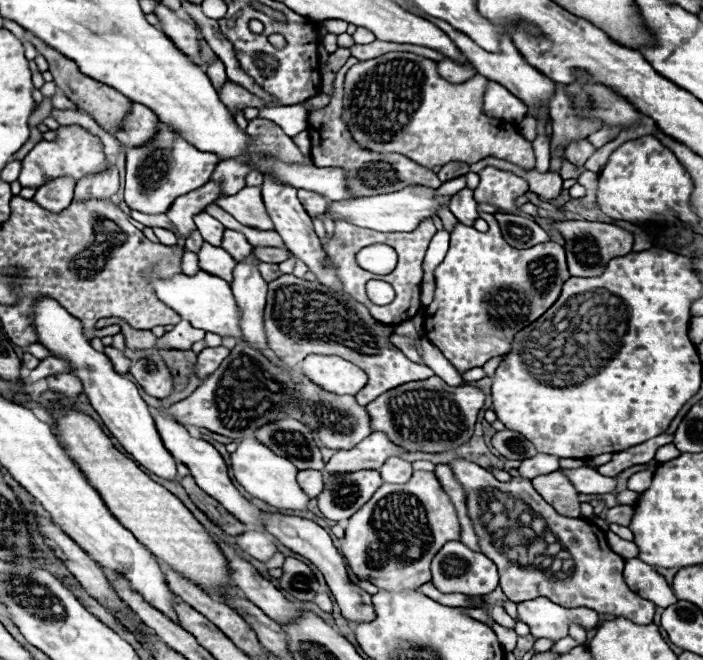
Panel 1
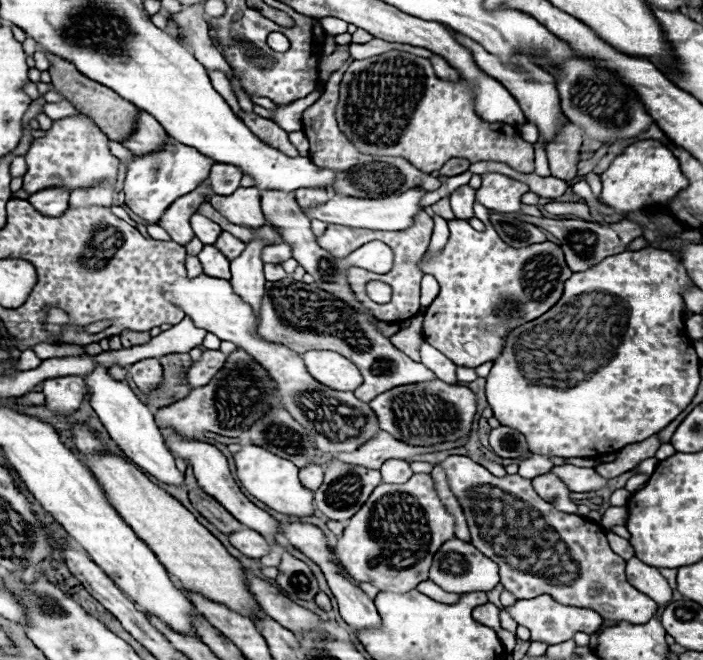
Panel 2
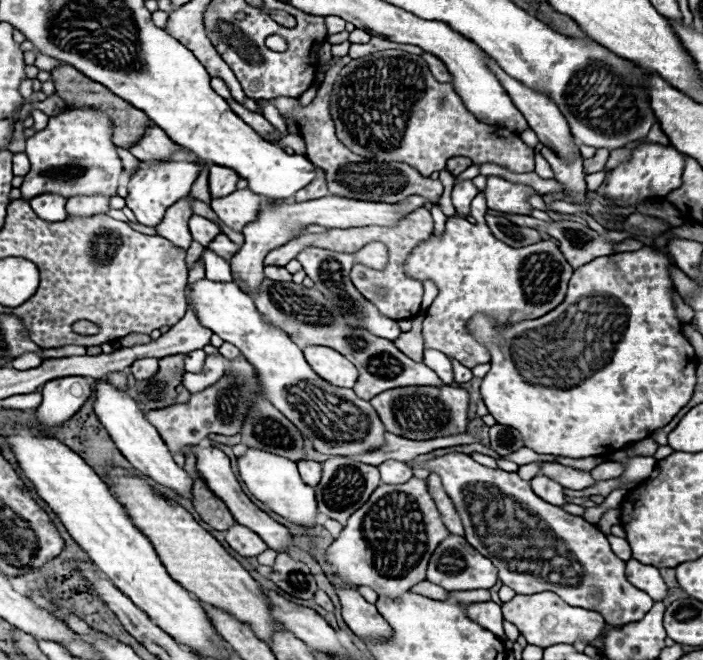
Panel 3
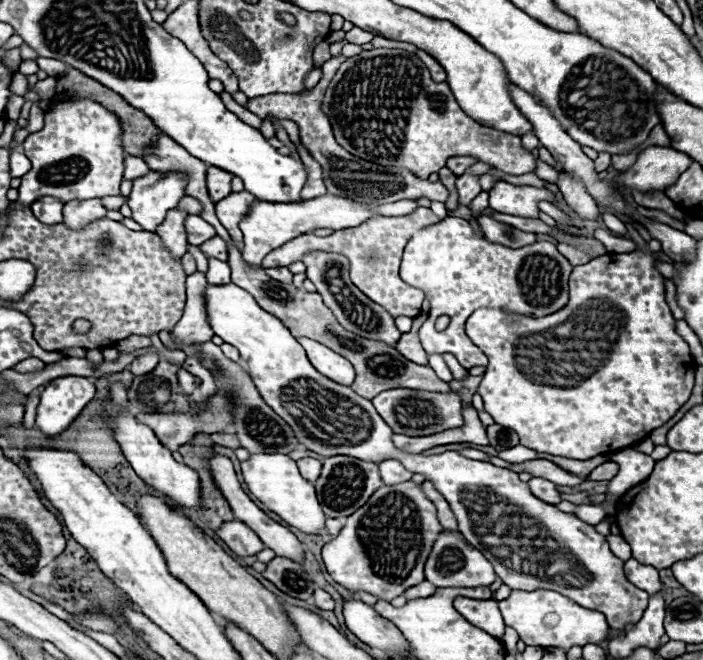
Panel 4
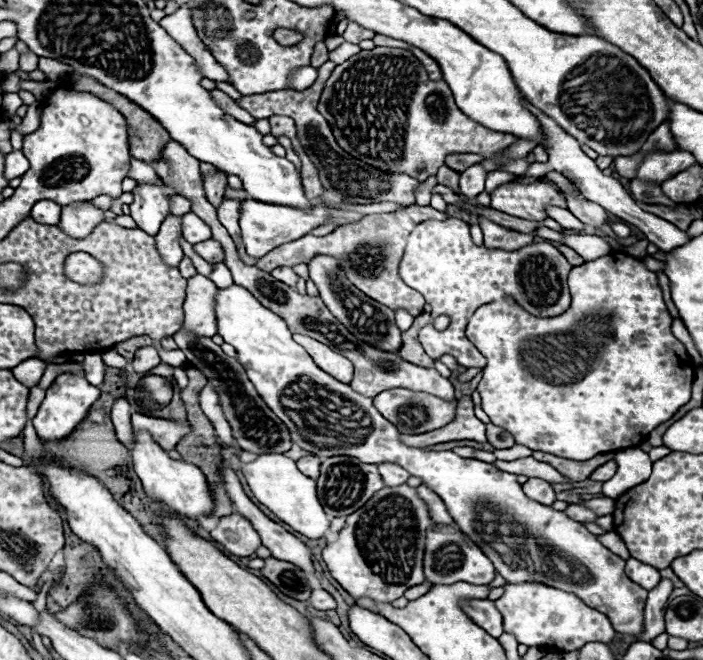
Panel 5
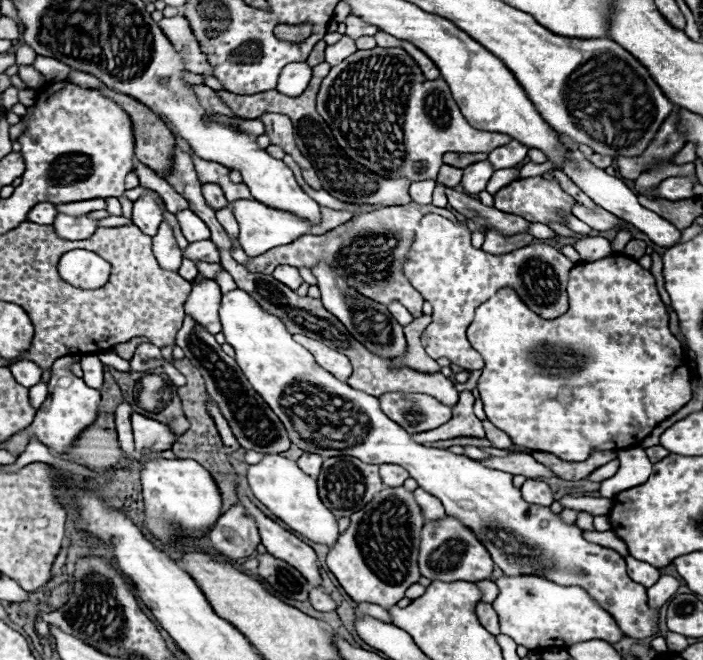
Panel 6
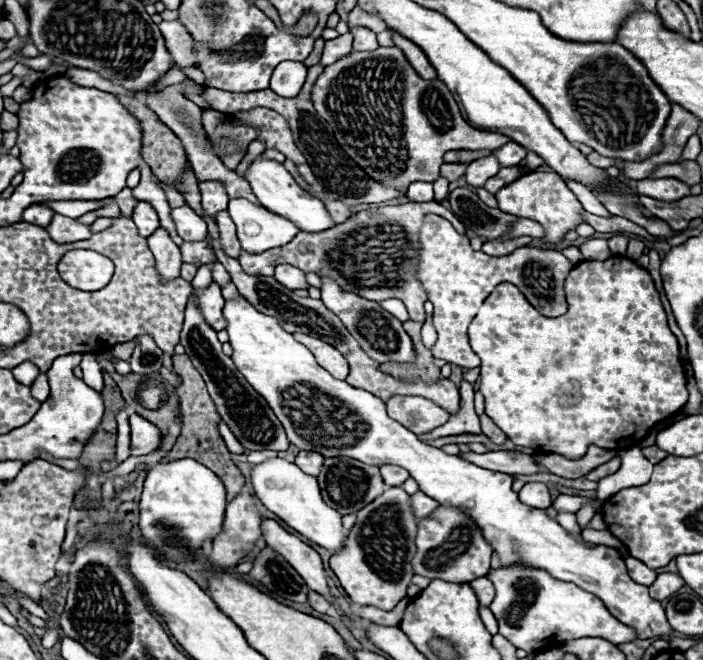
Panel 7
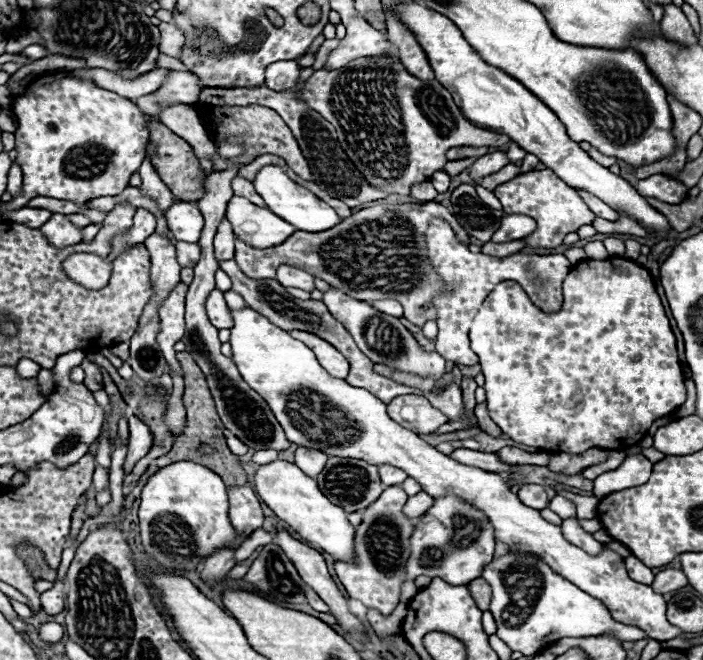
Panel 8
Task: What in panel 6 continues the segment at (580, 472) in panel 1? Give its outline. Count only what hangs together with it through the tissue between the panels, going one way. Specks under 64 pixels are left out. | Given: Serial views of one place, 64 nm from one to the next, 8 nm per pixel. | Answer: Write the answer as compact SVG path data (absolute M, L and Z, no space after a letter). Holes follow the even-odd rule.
M512 454L512 456L506 456L506 458L498 458L498 456L492 456L488 460L480 460L484 462L486 466L492 466L500 472L508 472L508 474L522 474L526 478L554 478L556 474L546 468L544 464L536 462L530 454Z

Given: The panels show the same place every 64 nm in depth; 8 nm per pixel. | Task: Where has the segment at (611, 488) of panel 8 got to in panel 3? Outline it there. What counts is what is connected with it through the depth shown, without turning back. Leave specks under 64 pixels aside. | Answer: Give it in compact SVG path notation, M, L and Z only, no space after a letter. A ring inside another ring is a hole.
M622 450L614 454L614 460L618 462L624 462L626 464L626 470L622 474L622 488L632 482L632 480L644 480L648 478L648 474L652 474L654 466L656 466L656 458L652 456L636 456L636 458L628 458Z

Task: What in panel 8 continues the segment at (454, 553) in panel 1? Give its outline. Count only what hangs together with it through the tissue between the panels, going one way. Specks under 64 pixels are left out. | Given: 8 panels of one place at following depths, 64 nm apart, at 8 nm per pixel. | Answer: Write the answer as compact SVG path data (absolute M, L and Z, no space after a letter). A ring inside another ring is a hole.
M452 494L434 500L434 506L416 524L410 544L412 552L406 562L408 582L404 596L410 596L410 586L416 576L442 578L454 586L470 584L472 580L482 576L484 566L492 562L494 554L494 534L490 522L484 518L484 514L480 514L480 510L468 506L466 502L460 502L460 498Z

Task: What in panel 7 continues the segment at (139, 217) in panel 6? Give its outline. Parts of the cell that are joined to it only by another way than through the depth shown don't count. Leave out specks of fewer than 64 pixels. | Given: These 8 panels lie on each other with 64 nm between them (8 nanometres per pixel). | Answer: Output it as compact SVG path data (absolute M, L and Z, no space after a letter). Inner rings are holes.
M138 202L136 204L136 208L134 208L134 220L136 220L136 226L138 226L138 234L146 236L146 238L152 232L156 232L158 226L160 226L158 214L152 208L152 204L148 204L148 202Z

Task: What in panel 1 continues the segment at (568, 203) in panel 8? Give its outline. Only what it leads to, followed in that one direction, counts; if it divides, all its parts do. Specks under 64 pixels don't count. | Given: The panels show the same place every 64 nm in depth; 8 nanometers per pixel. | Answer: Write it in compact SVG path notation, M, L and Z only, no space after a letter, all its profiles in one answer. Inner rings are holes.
M486 166L478 172L480 184L474 188L476 202L496 204L502 212L516 210L514 200L528 192L528 182L512 172L498 170L494 166Z

